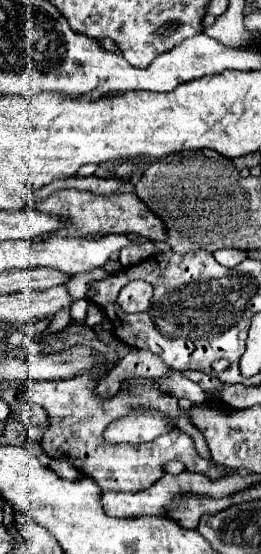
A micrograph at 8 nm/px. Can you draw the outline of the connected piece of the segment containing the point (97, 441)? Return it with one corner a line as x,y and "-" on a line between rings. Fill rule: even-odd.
78,374
68,380
52,380
52,382
40,382
40,398
32,398
32,402
38,400
46,410
50,410
50,428
48,428
48,454
52,456
54,448
58,450
58,456
70,460
84,476
92,478
102,490
116,490
116,492
138,492
150,488
156,480
164,476
164,464
170,460
180,460
186,466
186,472
198,472
208,476
210,480
224,478
228,470
220,464
212,464
206,458
202,458
196,452
194,440
182,432
180,428
174,428
160,436
158,440
146,442
146,444
110,444
104,440
106,426
118,418
118,414
128,412
130,408
154,408
166,414
184,414
178,408
178,400
164,396
164,392
158,392
152,384
132,384
130,388
122,388
112,398
98,398
96,396
96,380
98,374

